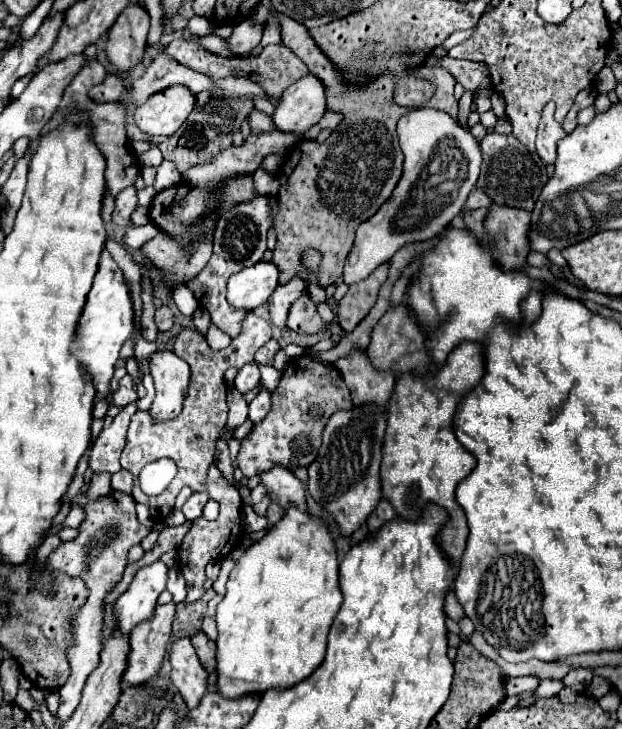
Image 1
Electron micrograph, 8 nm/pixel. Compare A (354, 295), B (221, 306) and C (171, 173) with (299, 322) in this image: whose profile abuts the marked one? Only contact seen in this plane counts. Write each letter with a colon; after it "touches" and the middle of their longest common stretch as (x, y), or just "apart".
A: touches (341, 326)
B: apart
C: apart

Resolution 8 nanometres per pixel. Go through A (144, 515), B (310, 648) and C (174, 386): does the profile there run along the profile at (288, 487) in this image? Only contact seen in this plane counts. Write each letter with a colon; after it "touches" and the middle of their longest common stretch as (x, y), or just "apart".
A: apart
B: touches (296, 504)
C: apart

